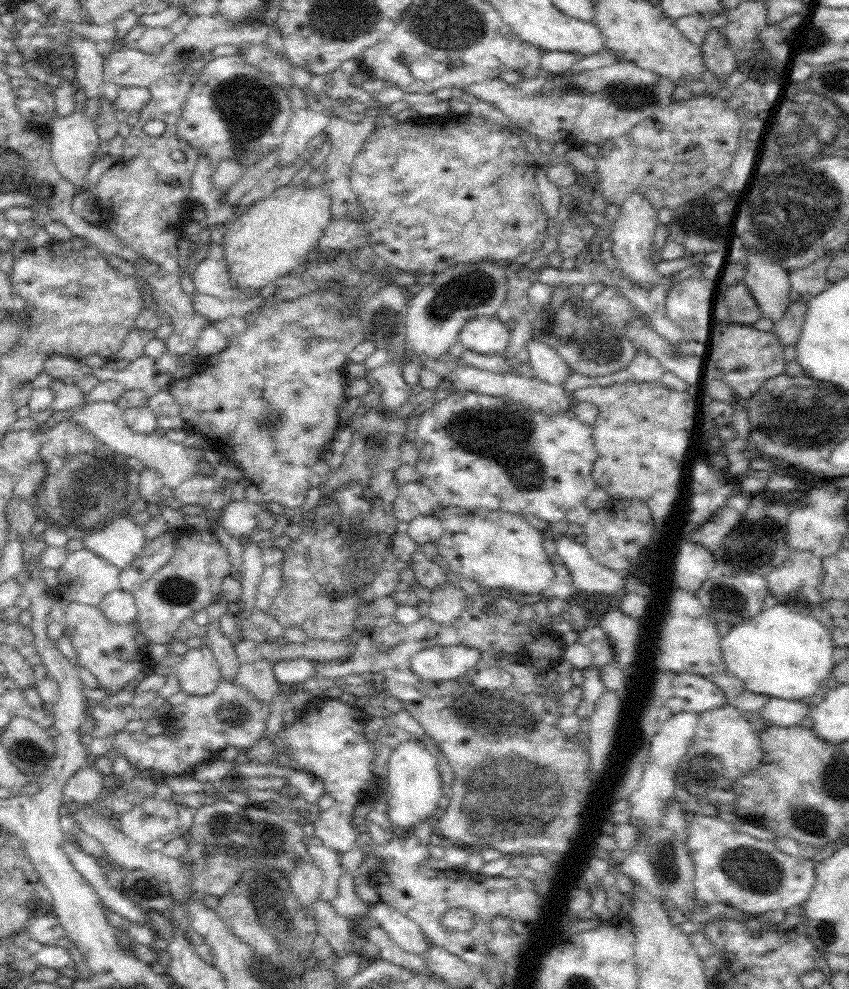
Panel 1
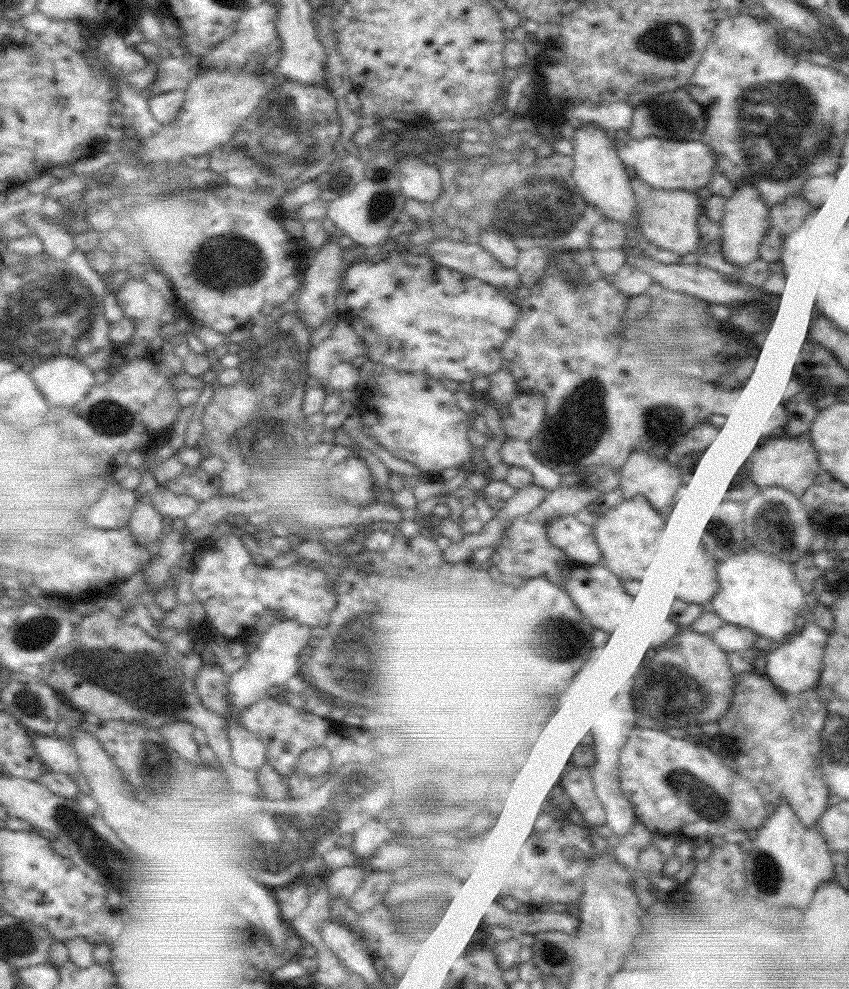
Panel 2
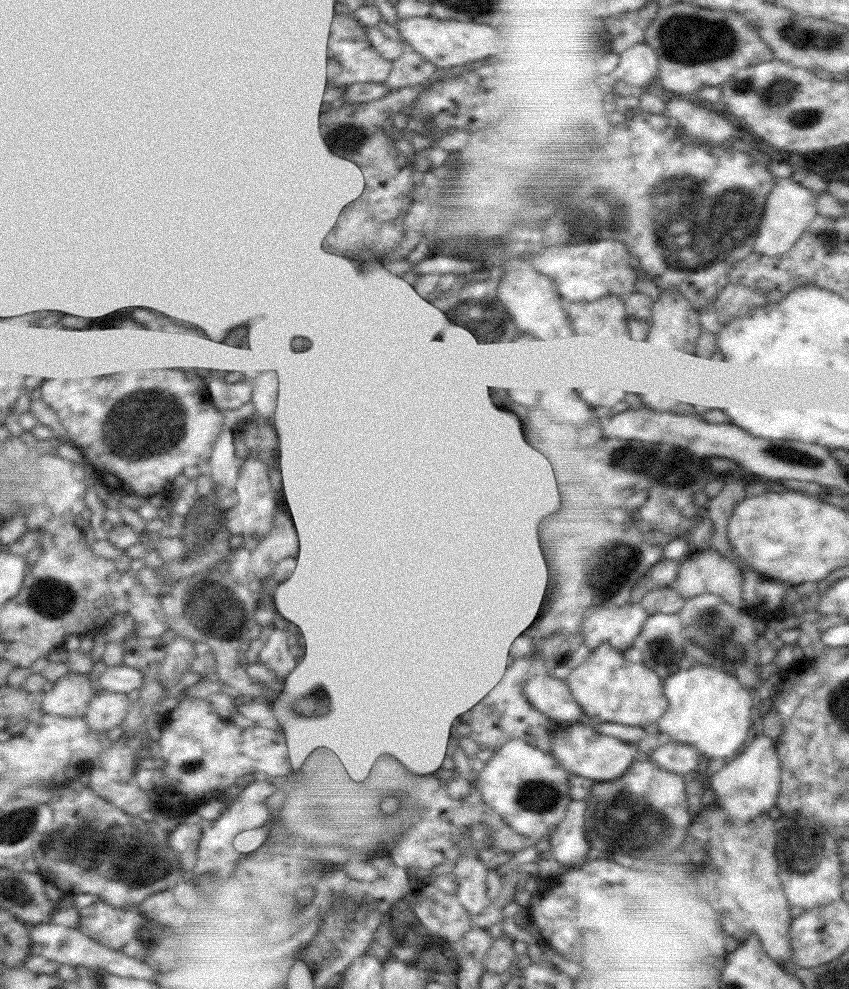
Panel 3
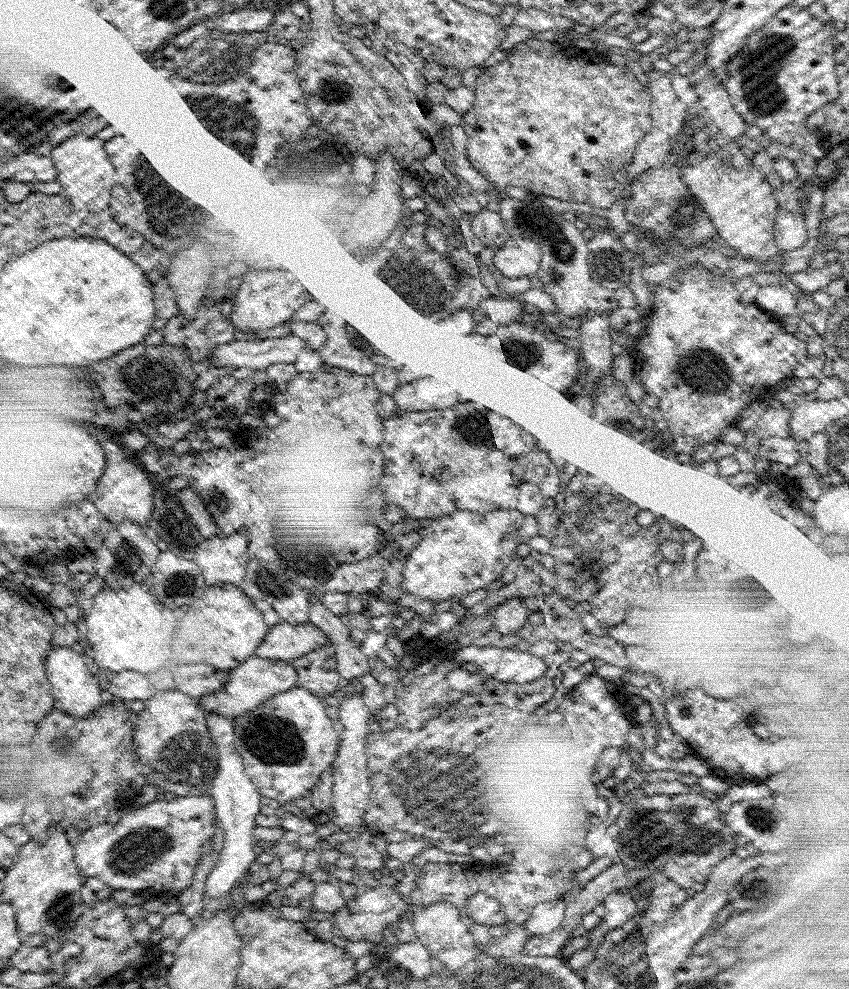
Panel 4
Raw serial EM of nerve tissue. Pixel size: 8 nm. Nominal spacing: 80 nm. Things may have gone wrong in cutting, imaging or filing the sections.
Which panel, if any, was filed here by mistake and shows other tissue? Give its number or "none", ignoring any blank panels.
none

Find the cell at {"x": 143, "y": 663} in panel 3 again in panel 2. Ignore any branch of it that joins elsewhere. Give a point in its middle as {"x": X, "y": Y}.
{"x": 192, "y": 482}

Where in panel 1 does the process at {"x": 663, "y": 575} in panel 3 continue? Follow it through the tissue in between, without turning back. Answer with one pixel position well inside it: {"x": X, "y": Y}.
{"x": 709, "y": 534}

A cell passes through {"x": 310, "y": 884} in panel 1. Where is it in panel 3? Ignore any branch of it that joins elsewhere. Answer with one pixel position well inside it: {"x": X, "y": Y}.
{"x": 161, "y": 907}

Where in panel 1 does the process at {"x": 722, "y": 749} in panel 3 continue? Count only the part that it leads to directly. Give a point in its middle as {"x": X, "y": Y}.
{"x": 782, "y": 653}

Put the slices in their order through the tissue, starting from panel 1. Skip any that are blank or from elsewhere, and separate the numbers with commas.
1, 4, 2, 3

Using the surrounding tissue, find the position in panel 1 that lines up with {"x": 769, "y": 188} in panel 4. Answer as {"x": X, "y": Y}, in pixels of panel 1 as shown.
{"x": 228, "y": 234}

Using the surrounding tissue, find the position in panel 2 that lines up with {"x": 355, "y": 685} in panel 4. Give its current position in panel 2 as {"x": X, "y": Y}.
{"x": 486, "y": 557}

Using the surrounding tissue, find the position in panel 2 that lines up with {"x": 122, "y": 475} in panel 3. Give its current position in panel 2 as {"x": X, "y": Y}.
{"x": 202, "y": 308}

